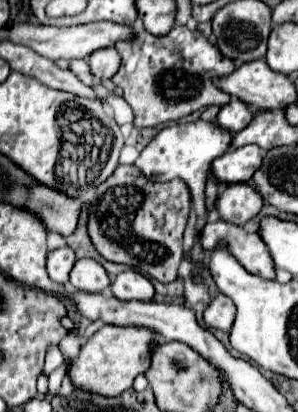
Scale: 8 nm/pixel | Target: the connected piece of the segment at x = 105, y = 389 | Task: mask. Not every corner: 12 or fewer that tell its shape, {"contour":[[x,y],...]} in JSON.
{"contour":[[102,326],[70,364],[74,386],[120,396],[150,368],[156,334]]}

